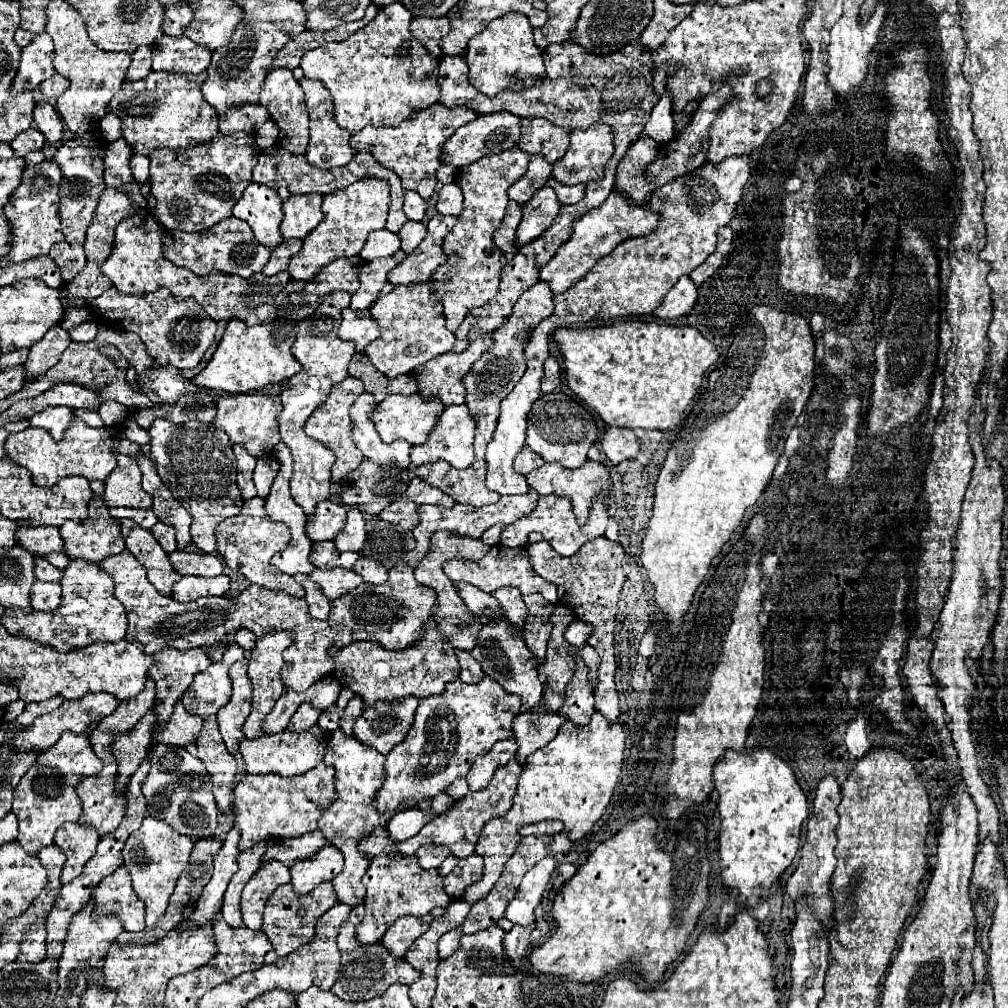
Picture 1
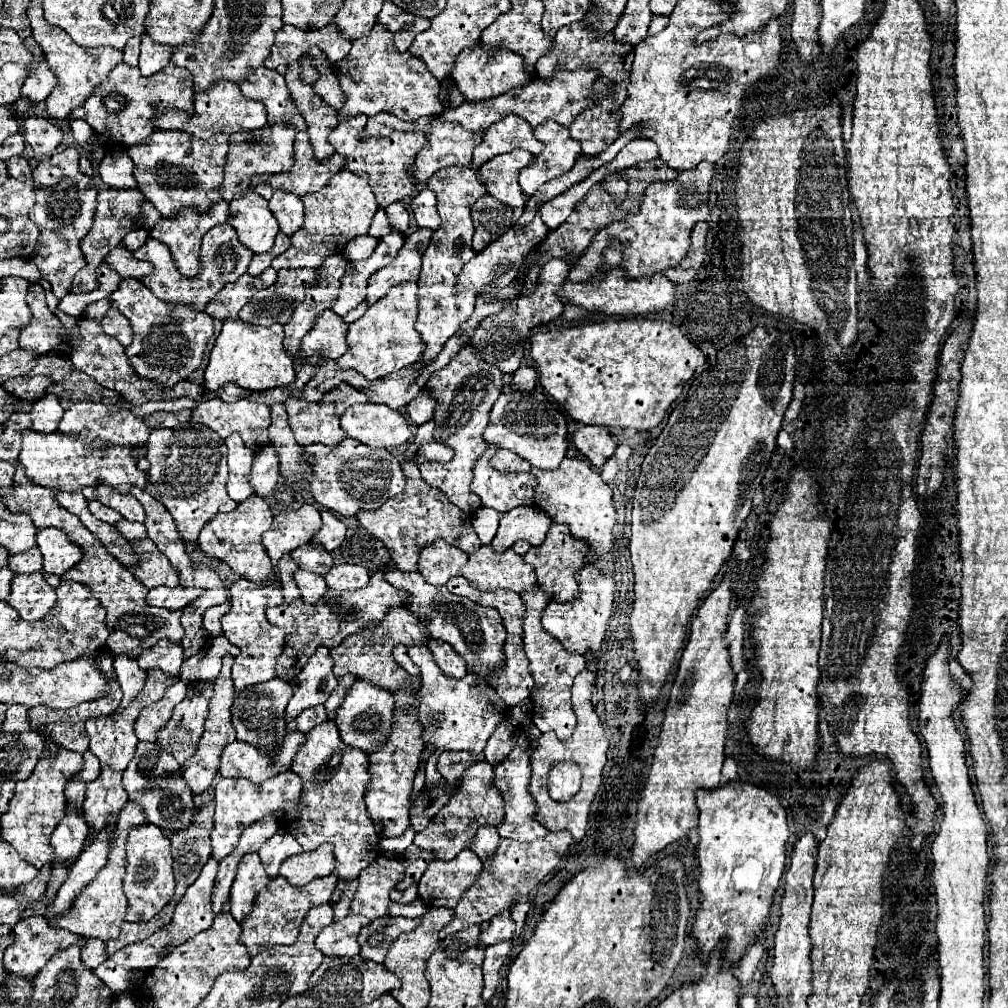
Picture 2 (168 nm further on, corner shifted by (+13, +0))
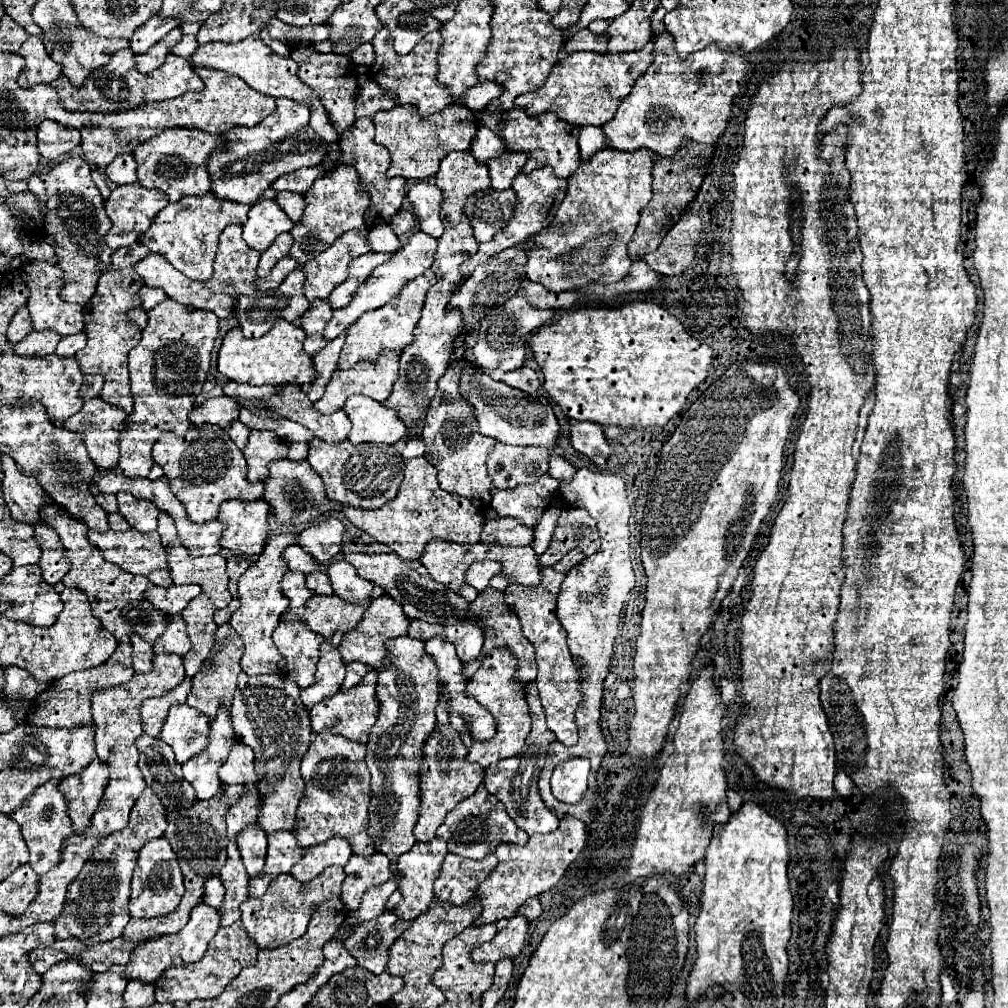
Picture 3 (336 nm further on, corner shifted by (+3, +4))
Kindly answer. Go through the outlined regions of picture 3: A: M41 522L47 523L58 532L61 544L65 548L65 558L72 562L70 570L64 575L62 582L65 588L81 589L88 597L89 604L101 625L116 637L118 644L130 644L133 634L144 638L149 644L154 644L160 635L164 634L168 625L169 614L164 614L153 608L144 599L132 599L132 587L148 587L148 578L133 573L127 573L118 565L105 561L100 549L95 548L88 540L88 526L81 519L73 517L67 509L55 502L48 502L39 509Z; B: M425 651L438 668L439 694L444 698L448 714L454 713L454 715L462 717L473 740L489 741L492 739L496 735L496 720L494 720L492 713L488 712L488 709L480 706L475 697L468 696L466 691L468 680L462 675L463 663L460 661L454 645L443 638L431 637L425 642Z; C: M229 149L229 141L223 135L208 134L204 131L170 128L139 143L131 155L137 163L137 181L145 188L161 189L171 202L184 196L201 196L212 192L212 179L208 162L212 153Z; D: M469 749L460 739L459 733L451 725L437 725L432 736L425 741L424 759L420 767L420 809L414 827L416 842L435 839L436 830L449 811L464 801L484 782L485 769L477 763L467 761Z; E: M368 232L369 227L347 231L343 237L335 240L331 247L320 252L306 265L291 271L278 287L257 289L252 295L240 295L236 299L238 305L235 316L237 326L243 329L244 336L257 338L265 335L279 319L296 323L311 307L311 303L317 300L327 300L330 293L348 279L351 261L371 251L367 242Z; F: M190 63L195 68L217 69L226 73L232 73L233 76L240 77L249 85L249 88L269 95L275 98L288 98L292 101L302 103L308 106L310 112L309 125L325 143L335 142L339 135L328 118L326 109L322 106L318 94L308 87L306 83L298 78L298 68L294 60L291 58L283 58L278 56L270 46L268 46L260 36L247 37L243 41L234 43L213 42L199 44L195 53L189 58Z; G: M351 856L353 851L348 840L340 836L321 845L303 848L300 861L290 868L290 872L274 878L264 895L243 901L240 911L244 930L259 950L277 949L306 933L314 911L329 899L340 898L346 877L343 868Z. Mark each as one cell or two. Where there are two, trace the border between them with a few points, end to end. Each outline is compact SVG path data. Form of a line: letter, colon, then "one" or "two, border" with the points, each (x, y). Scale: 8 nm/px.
A: one
B: one
C: one
D: one
E: two, border (303, 267), (305, 277), (302, 292), (310, 303)
F: one
G: two, border (342, 868), (338, 865), (327, 866), (311, 880), (305, 882), (296, 879), (288, 872)

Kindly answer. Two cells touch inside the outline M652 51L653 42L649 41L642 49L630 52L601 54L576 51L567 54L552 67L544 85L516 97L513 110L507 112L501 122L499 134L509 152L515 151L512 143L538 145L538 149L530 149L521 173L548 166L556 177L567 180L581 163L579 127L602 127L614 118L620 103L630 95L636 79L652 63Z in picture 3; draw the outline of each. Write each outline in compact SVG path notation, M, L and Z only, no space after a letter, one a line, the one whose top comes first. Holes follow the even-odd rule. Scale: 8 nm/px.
M653 42L630 52L601 54L576 51L559 59L552 67L544 85L516 97L513 110L522 109L529 116L552 112L572 126L602 127L614 118L620 103L630 95L636 79L648 69L653 60Z
M515 109L507 112L501 122L500 137L504 138L509 152L515 151L512 143L530 143L538 145L538 149L530 149L529 158L522 166L522 172L527 174L531 170L541 167L550 167L556 177L568 179L581 163L578 146L579 128L558 118L555 113L547 112L541 115L529 116L525 110Z

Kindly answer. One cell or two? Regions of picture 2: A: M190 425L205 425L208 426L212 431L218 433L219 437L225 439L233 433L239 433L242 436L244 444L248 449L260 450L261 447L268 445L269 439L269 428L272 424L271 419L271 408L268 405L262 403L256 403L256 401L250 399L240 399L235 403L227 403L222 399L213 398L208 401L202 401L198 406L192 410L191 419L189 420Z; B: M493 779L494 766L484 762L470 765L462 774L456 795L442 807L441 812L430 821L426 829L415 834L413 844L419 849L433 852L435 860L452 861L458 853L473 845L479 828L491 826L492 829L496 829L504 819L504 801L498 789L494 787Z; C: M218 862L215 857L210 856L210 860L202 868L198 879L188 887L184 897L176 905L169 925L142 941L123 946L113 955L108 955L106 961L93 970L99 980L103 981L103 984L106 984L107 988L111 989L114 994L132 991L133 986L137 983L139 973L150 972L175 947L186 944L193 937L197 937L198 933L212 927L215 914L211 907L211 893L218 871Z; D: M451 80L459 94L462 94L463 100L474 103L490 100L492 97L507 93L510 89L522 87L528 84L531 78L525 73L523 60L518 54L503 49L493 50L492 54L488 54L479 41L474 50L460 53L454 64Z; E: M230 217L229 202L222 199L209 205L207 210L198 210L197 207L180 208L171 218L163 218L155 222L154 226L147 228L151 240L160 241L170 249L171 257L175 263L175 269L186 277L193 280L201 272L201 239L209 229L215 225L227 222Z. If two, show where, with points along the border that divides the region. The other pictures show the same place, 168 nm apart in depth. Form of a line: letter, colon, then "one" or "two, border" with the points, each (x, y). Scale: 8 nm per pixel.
A: one
B: one
C: one
D: one
E: one

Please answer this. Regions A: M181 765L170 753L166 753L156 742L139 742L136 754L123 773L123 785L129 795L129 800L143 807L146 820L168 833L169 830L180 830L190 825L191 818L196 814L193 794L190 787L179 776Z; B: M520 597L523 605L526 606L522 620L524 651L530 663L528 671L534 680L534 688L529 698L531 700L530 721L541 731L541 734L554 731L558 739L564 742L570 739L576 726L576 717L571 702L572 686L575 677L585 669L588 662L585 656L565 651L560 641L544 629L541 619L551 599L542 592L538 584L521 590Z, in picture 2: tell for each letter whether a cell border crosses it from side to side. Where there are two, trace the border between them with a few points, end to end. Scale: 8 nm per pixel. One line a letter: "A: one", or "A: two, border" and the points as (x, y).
A: one
B: one

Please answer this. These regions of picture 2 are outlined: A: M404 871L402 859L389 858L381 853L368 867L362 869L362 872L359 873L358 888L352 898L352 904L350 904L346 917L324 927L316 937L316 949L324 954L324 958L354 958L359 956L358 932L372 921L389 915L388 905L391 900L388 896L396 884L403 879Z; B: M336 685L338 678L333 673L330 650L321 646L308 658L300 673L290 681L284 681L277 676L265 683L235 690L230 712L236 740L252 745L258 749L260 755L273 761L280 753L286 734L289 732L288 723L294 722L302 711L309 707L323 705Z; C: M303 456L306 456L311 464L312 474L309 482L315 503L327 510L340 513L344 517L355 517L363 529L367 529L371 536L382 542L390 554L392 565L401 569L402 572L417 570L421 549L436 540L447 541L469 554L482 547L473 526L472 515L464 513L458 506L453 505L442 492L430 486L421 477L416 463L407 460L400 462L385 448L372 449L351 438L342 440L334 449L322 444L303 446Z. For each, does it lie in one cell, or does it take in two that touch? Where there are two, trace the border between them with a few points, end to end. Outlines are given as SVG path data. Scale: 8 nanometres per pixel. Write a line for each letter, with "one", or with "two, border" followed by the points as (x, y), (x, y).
A: one
B: two, border (290, 681), (291, 693), (284, 712), (285, 719), (288, 722)
C: two, border (401, 462), (404, 488), (376, 508), (360, 510), (355, 516)

